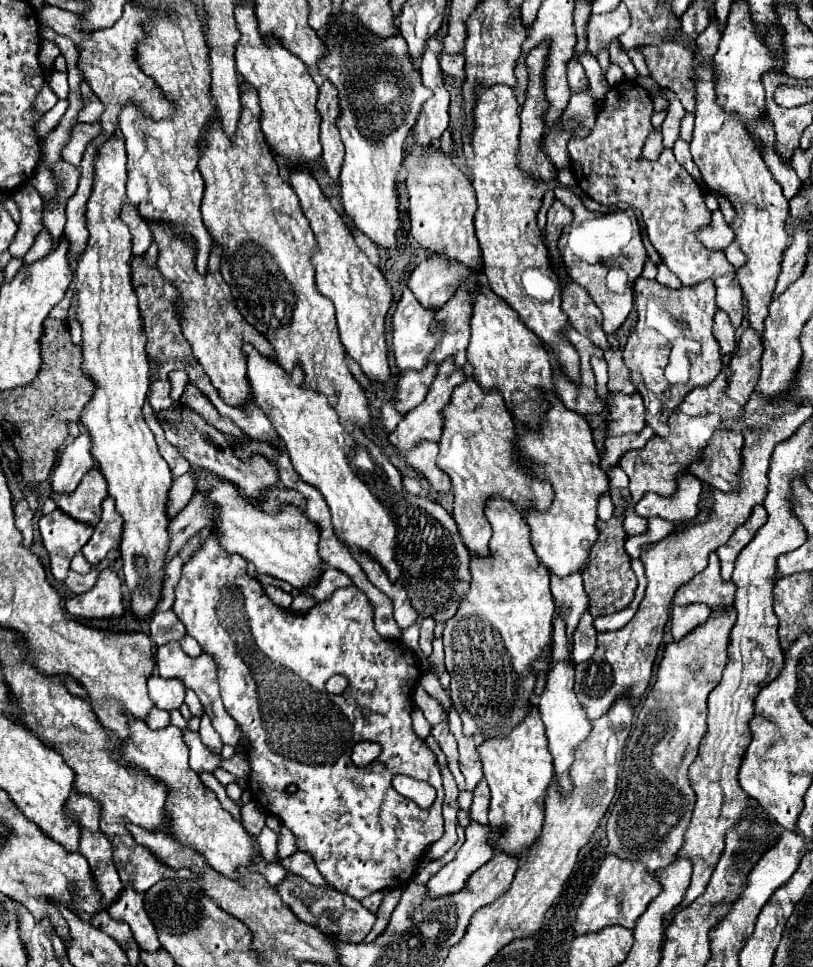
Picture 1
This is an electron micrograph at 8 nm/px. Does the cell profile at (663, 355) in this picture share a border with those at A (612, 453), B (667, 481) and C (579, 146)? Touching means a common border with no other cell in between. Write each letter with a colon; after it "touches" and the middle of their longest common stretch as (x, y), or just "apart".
A: touches (651, 428)
B: touches (668, 425)
C: touches (713, 289)

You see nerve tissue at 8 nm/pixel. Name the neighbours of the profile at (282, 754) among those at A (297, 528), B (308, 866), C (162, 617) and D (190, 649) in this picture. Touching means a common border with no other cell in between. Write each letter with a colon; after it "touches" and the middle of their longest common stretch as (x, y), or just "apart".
A: touches (226, 550)
B: touches (316, 865)
C: touches (180, 621)
D: touches (196, 641)

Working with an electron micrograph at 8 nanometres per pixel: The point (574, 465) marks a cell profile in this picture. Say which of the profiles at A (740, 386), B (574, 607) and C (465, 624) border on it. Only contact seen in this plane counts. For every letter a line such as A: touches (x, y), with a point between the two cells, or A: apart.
A: apart
B: touches (564, 578)
C: touches (532, 547)

